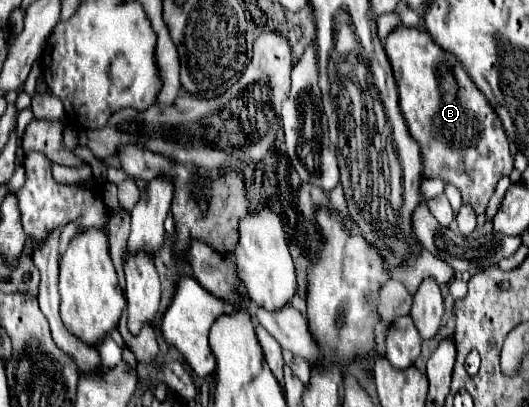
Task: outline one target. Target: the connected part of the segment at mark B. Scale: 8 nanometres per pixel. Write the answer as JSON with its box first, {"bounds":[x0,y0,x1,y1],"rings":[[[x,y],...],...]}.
{"bounds":[385,26,513,214],"rings":[[[397,26],[385,38],[385,52],[395,74],[401,114],[409,126],[409,134],[415,138],[423,154],[425,176],[437,178],[445,184],[455,184],[463,192],[463,202],[471,204],[477,214],[483,214],[489,198],[495,192],[497,182],[503,176],[509,176],[513,170],[513,156],[509,154],[507,134],[499,116],[489,106],[485,96],[477,90],[459,60],[453,54],[441,50],[425,30]]]}

